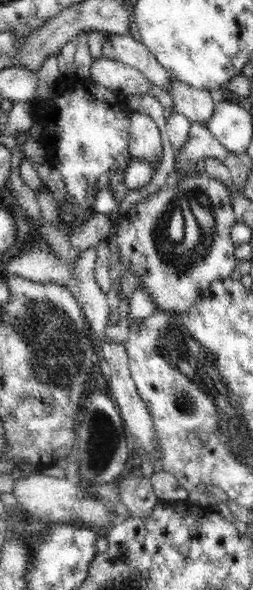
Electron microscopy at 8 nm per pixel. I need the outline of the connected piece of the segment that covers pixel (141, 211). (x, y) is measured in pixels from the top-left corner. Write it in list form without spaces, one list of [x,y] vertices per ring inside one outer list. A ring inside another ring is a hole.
[[[206,172],[174,177],[158,192],[150,193],[136,206],[127,208],[116,234],[116,244],[120,250],[120,268],[124,274],[137,274],[140,279],[139,290],[151,294],[157,310],[178,314],[188,312],[194,306],[194,302],[208,291],[214,280],[224,280],[234,272],[235,246],[230,237],[234,225],[232,193],[222,181],[210,177]]]

